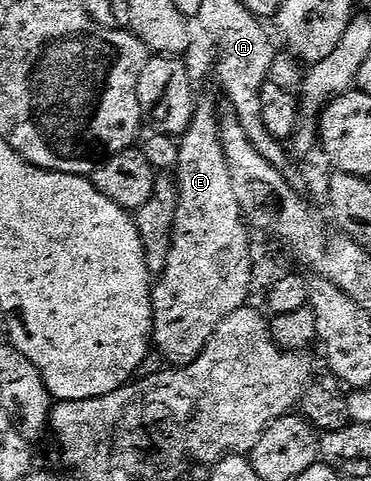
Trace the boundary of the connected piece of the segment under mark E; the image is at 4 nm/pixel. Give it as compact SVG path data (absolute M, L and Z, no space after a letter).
M195 103L188 127L179 135L178 143L172 243L164 271L152 288L151 345L172 368L193 362L202 348L206 348L210 336L214 336L218 324L230 312L246 305L254 261L248 243L250 227L234 196L230 168L222 152L217 103Z

